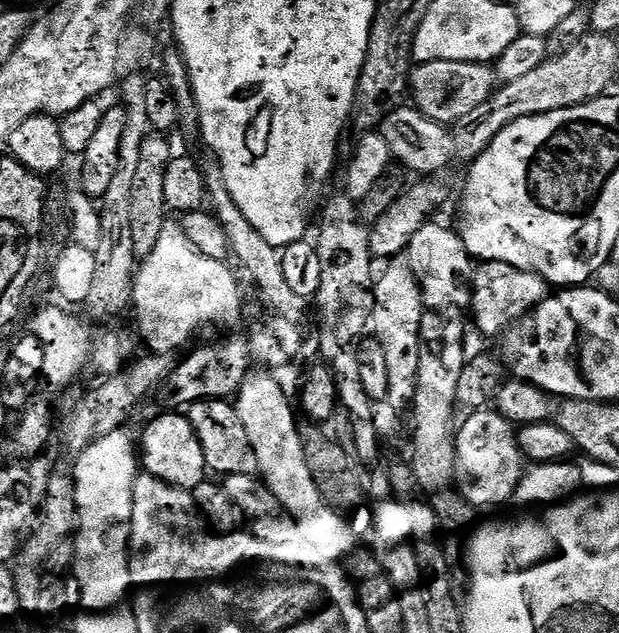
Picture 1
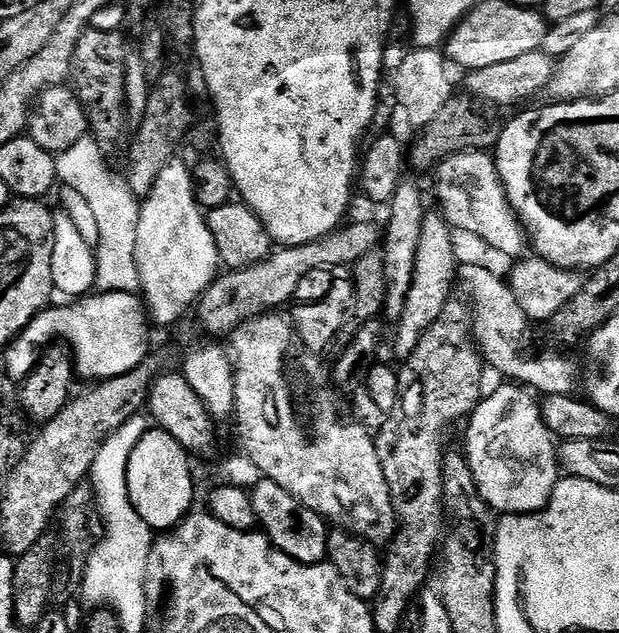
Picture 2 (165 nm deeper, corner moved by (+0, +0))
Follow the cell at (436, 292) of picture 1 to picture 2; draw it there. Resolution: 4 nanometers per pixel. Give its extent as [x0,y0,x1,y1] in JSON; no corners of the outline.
[458,265,577,396]

